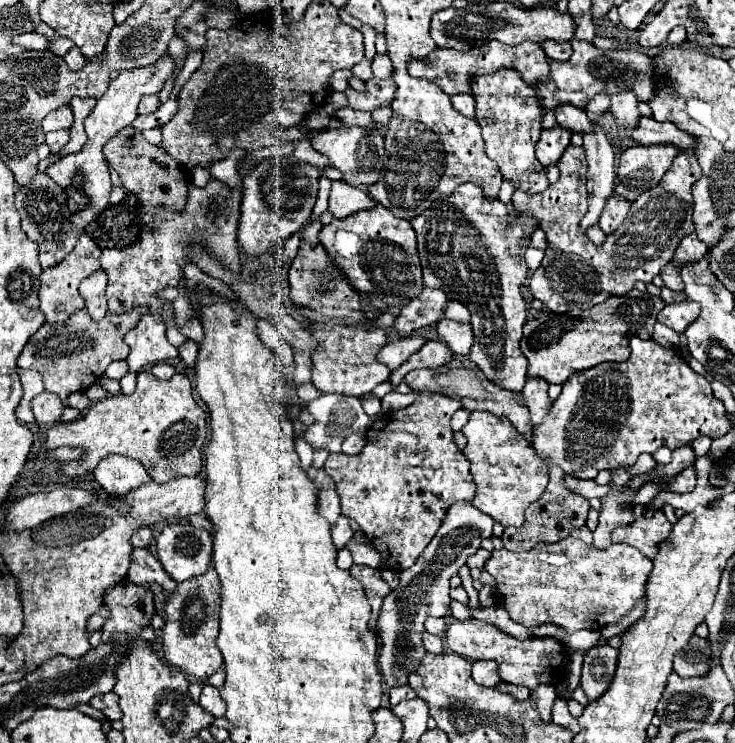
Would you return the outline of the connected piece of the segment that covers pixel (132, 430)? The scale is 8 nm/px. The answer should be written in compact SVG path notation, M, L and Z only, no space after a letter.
M141 371L137 375L137 389L133 395L119 393L115 397L113 395L105 397L103 401L89 407L89 413L85 417L71 421L71 423L55 423L47 431L47 449L57 449L61 445L69 445L69 447L83 447L87 451L83 461L61 463L65 475L69 475L69 477L85 475L85 471L95 469L103 457L107 457L111 453L119 453L119 455L137 459L147 469L149 477L155 483L167 483L167 481L177 479L177 477L193 477L193 475L201 473L201 469L203 469L201 449L205 445L205 435L207 435L205 411L193 399L189 379L181 373L177 373L171 381L159 381L157 377L153 377L153 373Z

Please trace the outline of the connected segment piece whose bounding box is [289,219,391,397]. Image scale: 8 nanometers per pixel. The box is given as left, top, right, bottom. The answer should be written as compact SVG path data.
M319 219L309 223L301 231L301 245L289 269L291 301L297 307L309 307L315 313L321 313L323 319L311 321L303 319L303 327L317 339L319 349L311 353L313 365L311 381L321 393L339 393L346 396L361 397L371 393L373 387L389 379L389 369L377 363L379 349L387 343L385 329L365 329L375 325L375 321L365 321L365 309L361 305L361 295L345 281L331 257L325 253L325 247L319 243L317 235L321 231Z

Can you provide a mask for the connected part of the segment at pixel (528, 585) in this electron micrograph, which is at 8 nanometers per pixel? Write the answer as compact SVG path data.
M565 537L555 545L537 545L525 553L511 553L507 549L493 551L485 569L495 577L497 605L505 607L515 623L521 623L529 629L543 623L553 623L565 633L573 633L579 629L599 631L631 611L633 605L643 597L645 579L651 573L651 559L631 545L613 543L609 549L597 551L575 537Z

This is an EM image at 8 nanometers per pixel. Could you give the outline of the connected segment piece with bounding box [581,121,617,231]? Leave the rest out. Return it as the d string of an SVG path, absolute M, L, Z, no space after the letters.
M593 121L593 133L583 135L583 149L587 155L587 191L589 191L589 211L581 221L581 229L585 231L589 225L599 221L599 215L605 207L607 197L613 193L615 185L615 153L611 143L607 141L605 129Z

